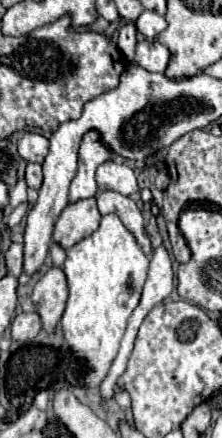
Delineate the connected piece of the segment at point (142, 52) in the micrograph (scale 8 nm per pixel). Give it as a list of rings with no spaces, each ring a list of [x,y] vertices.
[[[146,39],[138,43],[134,61],[150,73],[164,73],[170,61],[170,51],[158,39],[152,39],[152,41]]]

